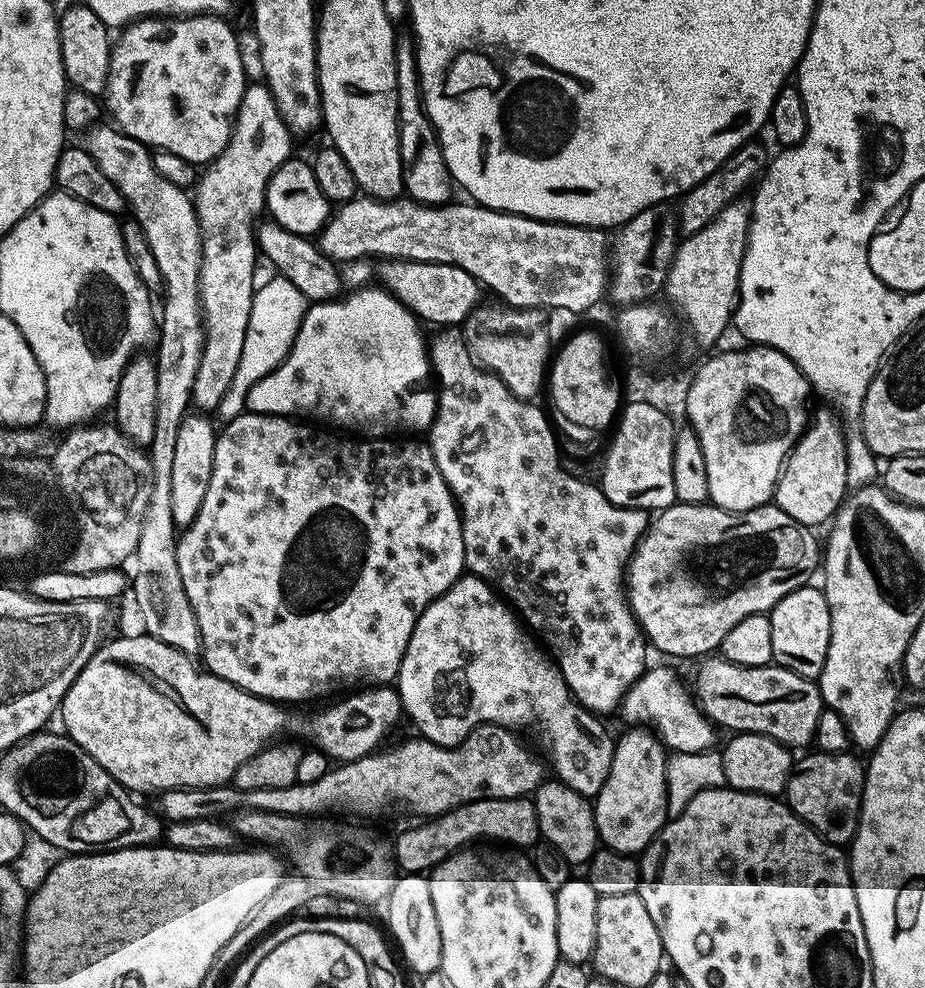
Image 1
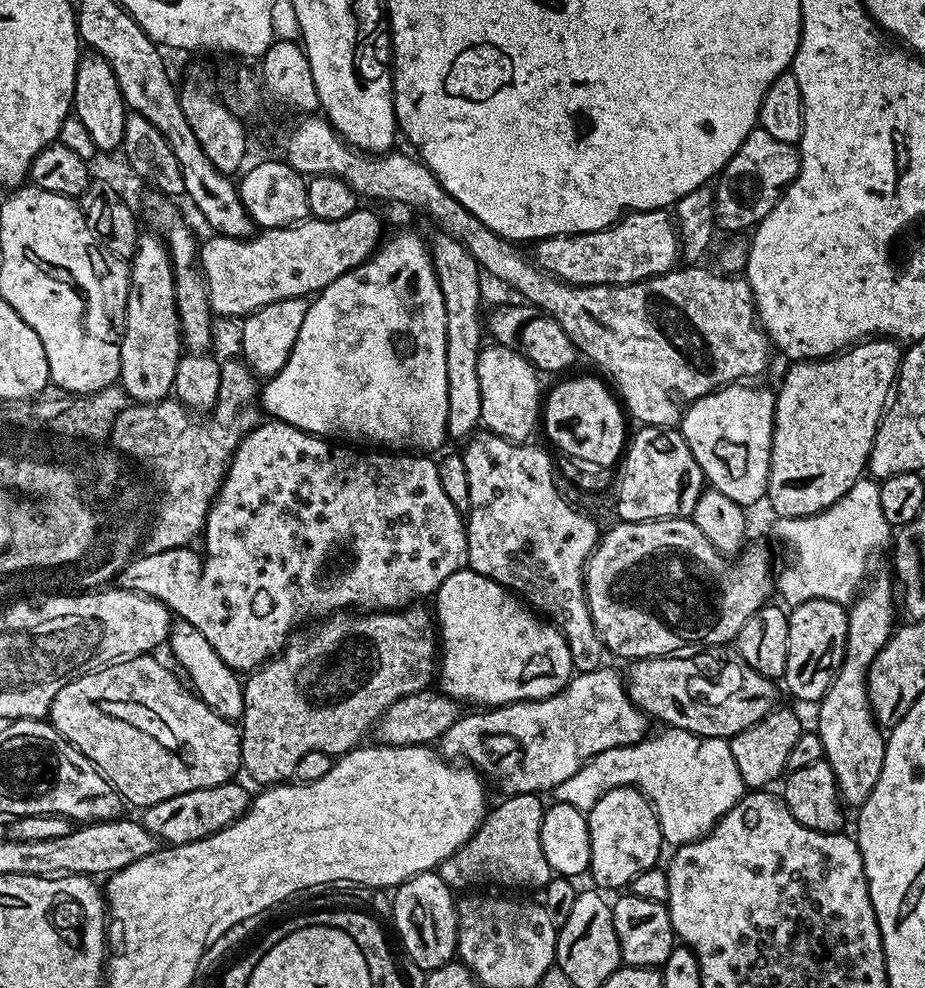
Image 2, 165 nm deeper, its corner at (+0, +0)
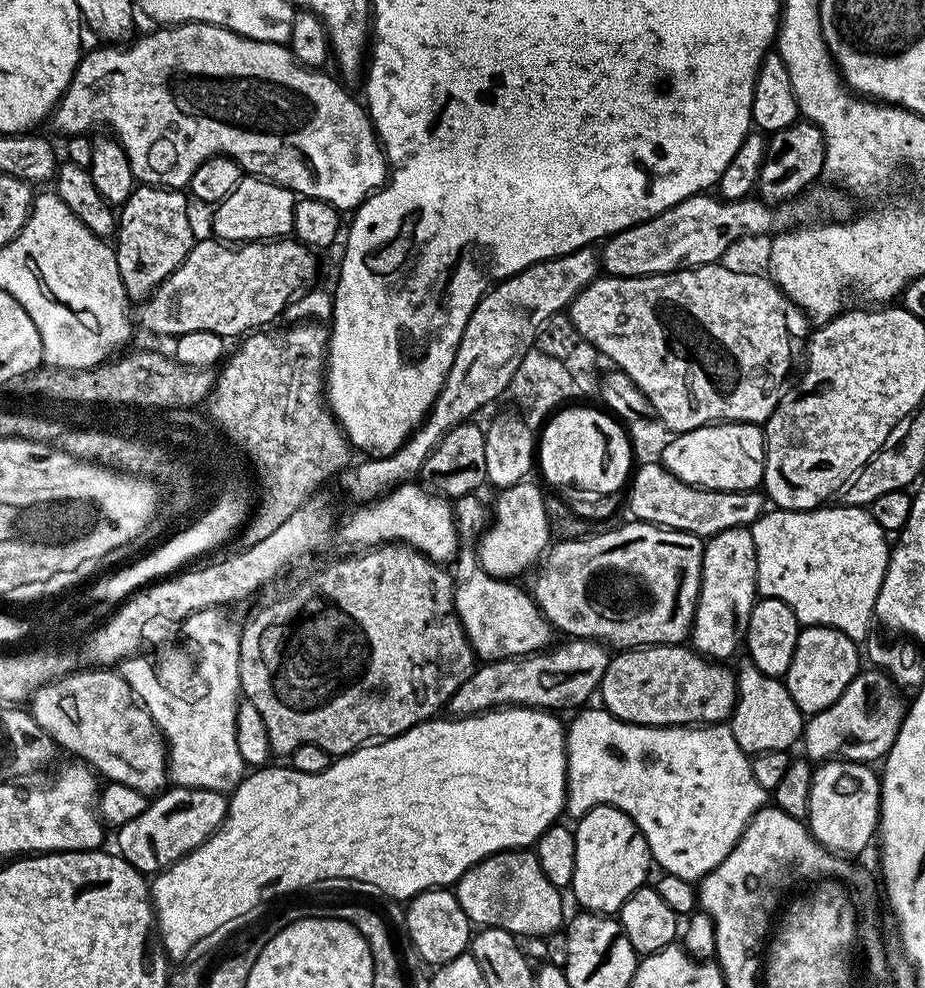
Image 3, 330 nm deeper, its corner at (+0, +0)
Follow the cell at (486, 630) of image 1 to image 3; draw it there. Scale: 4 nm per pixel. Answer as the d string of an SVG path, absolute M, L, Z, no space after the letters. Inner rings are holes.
M477 495L459 496L453 503L453 515L456 518L456 532L460 538L460 548L452 564L453 587L455 590L455 610L463 623L464 632L473 653L483 661L504 660L507 657L529 656L535 652L545 651L551 645L554 629L549 621L541 614L535 600L524 589L518 588L516 583L502 578L492 577L477 558L477 544L480 535L490 522L490 512L487 505Z

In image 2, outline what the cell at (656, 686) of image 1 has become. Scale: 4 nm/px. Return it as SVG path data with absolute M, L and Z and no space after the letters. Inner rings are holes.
M601 666L595 672L582 672L573 675L560 692L554 693L550 697L544 697L541 700L522 700L514 701L513 704L504 704L500 707L489 707L487 710L472 710L474 712L461 714L458 722L454 722L454 726L450 726L450 730L446 730L438 741L438 751L441 756L445 758L455 758L460 762L467 762L481 777L487 778L489 781L500 780L500 784L508 794L515 794L518 792L535 792L537 794L544 794L544 791L555 790L562 782L566 782L566 778L573 776L580 767L584 765L590 758L594 758L598 754L602 754L606 750L614 750L622 746L630 746L636 744L638 741L645 739L649 735L648 723L650 717L648 713L643 712L637 704L628 696L628 689L626 687L626 680L623 675L620 676L612 668Z

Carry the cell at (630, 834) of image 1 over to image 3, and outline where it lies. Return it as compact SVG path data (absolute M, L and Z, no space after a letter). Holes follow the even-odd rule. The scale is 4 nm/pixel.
M599 804L574 824L576 838L576 869L570 893L581 909L597 914L616 914L630 897L645 887L648 867L654 861L642 830L622 810Z

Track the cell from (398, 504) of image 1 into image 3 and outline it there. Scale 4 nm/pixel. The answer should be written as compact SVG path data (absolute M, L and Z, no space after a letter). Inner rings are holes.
M416 482L398 484L390 492L385 492L379 500L361 503L344 520L344 525L339 525L338 536L348 550L367 550L369 548L379 548L382 544L407 544L416 552L424 556L429 556L431 560L437 562L452 562L460 548L459 534L456 532L456 518L453 515L453 505L443 496L438 496L434 492Z

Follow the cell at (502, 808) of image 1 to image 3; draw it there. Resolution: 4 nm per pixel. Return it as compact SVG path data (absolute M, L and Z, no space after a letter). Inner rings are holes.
M509 850L487 856L462 874L454 891L469 924L480 928L504 928L517 938L547 938L553 932L561 931L566 920L561 889L546 878L532 850Z

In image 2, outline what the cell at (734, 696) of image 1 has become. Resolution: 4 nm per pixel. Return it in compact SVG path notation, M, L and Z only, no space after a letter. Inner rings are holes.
M708 646L691 654L651 656L649 660L637 660L626 672L628 696L649 717L661 720L668 728L680 728L695 736L722 736L731 738L742 730L754 726L767 712L777 707L777 685L754 670L732 646Z

